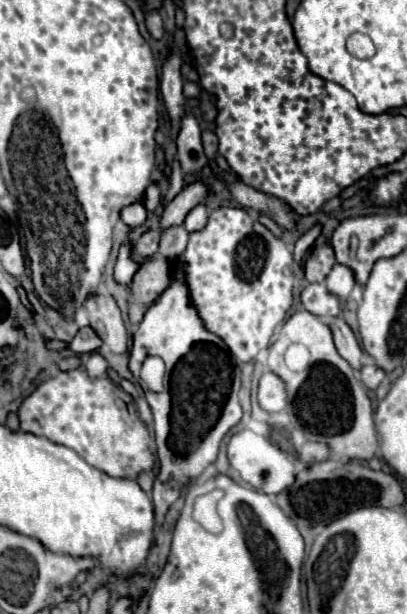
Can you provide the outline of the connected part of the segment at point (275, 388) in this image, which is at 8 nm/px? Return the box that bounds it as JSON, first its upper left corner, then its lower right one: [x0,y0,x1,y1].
[258,373,286,413]

